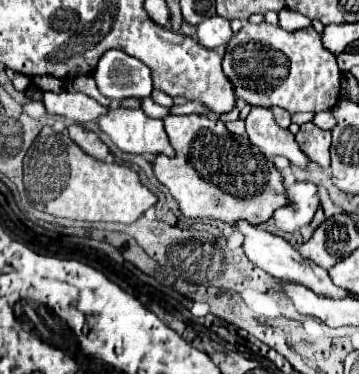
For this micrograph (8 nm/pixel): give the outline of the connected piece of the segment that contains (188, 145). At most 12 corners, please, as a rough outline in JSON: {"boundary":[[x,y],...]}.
{"boundary":[[205,115],[165,119],[157,179],[191,219],[261,225],[281,173]]}

